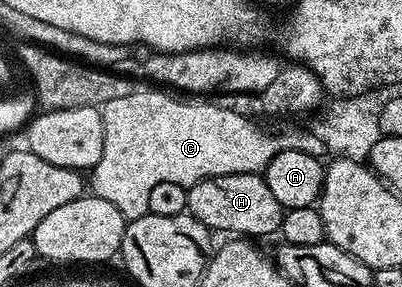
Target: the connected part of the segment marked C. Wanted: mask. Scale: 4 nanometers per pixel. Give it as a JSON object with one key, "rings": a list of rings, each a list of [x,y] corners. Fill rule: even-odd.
{"rings":[[[138,89],[127,97],[118,97],[101,111],[101,120],[105,126],[105,144],[103,157],[99,157],[97,164],[91,168],[91,191],[96,198],[111,201],[111,205],[119,209],[126,221],[147,214],[147,200],[151,198],[151,189],[155,189],[155,185],[163,181],[175,181],[175,185],[190,188],[207,177],[223,177],[235,173],[256,175],[264,172],[266,165],[280,151],[302,151],[318,157],[326,154],[325,143],[316,130],[289,131],[286,135],[272,135],[260,127],[260,122],[239,116],[230,109],[220,108],[215,101],[178,97],[165,89],[149,90],[153,91]]]}

